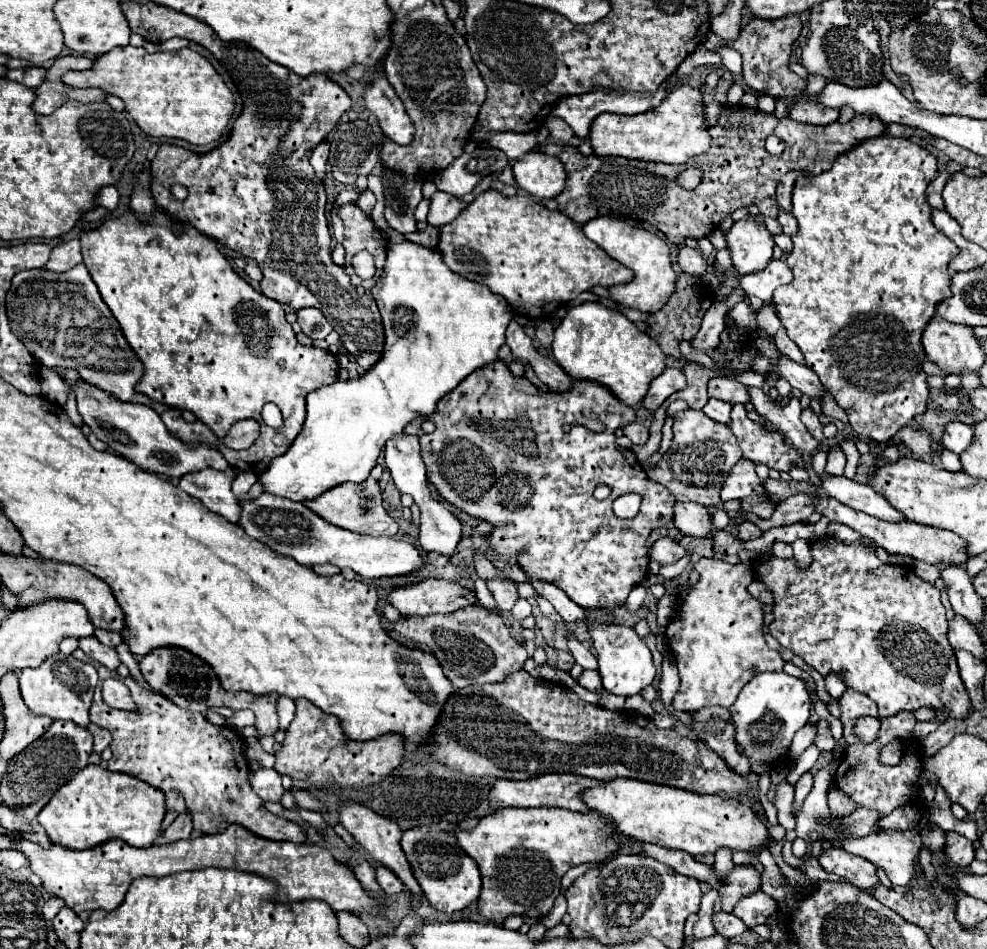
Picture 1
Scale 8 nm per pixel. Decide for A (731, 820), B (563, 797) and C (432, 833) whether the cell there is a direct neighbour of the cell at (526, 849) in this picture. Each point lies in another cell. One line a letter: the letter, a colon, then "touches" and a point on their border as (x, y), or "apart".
A: touches (604, 818)
B: touches (543, 807)
C: touches (473, 859)

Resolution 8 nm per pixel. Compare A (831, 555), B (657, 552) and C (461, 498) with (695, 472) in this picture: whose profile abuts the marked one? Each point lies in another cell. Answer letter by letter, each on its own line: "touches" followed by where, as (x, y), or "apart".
A: apart
B: apart
C: touches (661, 485)

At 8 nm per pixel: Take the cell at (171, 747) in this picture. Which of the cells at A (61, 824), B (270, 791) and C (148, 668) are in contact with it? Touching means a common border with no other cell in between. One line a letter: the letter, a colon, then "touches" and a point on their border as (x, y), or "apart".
A: touches (137, 778)
B: touches (254, 790)
C: touches (174, 702)

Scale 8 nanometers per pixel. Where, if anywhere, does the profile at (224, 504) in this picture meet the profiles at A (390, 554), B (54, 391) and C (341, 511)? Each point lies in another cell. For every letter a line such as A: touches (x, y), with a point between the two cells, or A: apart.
A: touches (240, 511)
B: touches (205, 468)
C: apart

